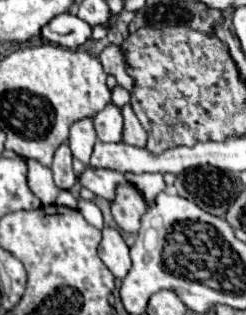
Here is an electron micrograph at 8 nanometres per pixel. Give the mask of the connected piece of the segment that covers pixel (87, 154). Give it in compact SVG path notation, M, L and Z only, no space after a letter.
M93 118L79 120L71 126L71 136L69 136L69 146L75 158L79 158L85 166L87 160L91 160L91 148L95 148L97 136L95 136L95 126Z

